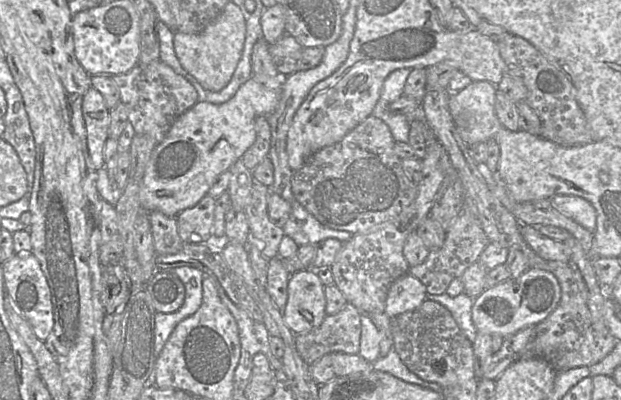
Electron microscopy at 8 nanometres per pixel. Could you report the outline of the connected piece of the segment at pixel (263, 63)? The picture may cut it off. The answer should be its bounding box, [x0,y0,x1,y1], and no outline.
[251,39,286,92]

